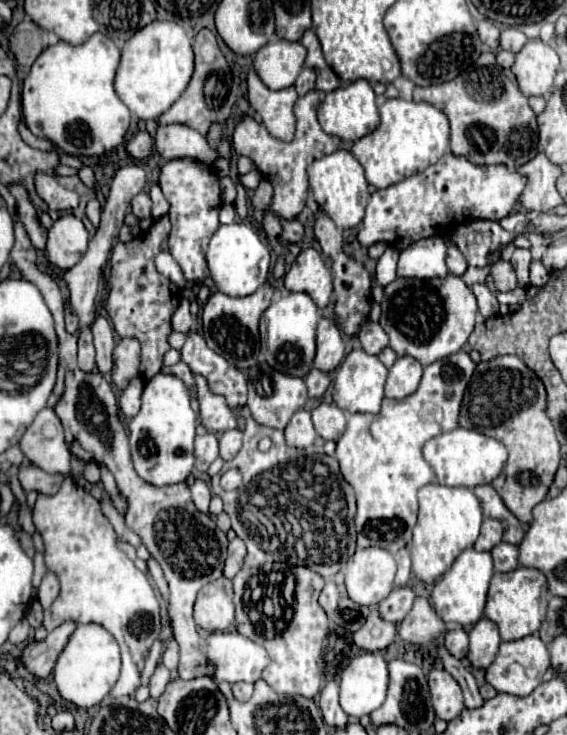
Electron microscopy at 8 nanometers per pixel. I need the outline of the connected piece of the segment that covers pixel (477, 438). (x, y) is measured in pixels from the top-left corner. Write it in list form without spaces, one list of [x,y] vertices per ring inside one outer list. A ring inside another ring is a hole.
[[[457,427],[453,431],[447,431],[447,433],[441,433],[433,439],[429,439],[423,447],[423,457],[433,467],[437,481],[441,485],[449,485],[449,487],[463,485],[463,487],[473,489],[475,485],[491,483],[501,473],[501,469],[507,461],[507,449],[503,447],[503,443],[495,441],[493,437],[487,437],[473,429]]]

